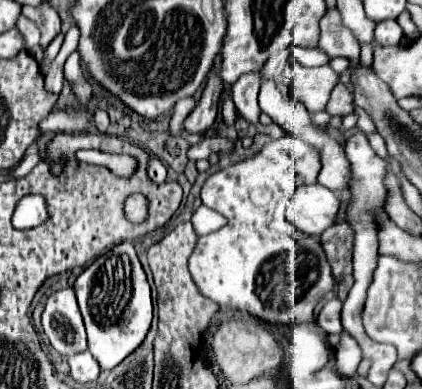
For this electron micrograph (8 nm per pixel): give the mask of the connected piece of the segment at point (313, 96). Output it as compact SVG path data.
M290 56L278 87L282 94L288 94L294 100L302 100L309 112L324 111L332 86L339 82L339 75L332 74L334 70L329 62L326 66L302 66L296 58Z

